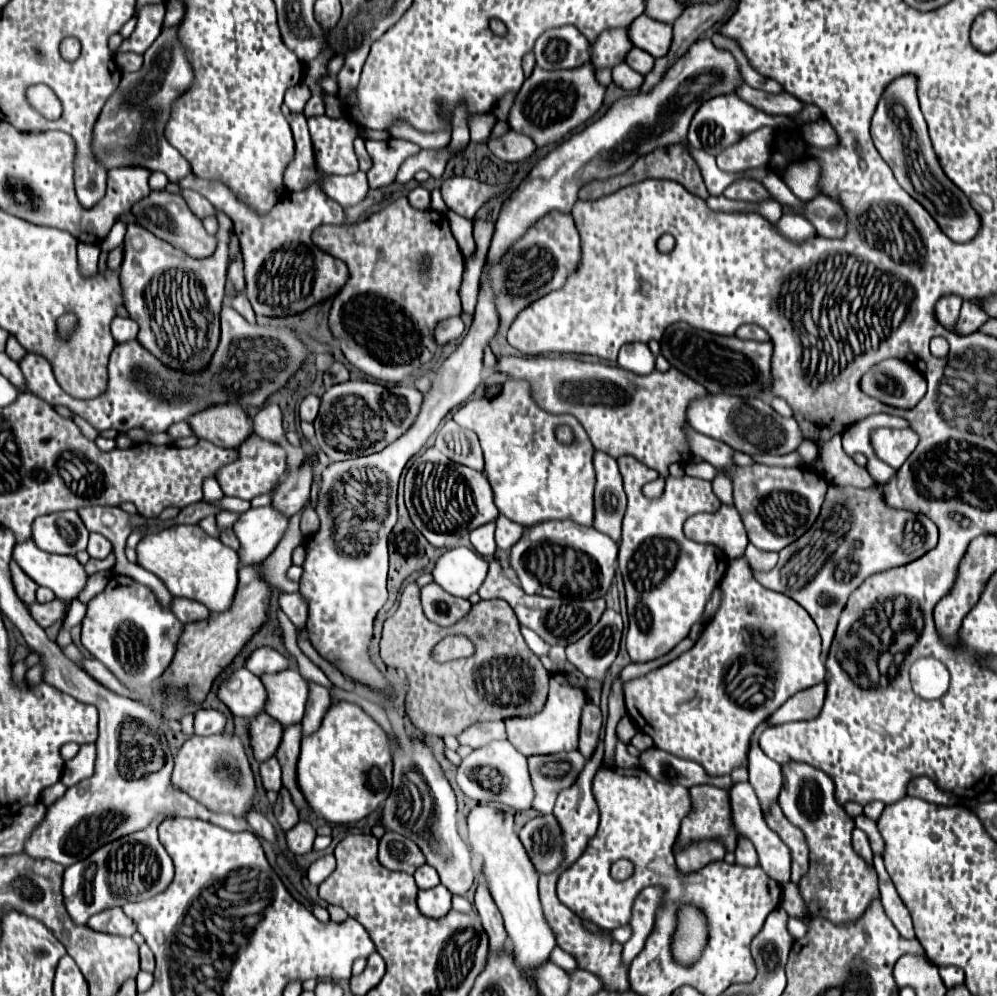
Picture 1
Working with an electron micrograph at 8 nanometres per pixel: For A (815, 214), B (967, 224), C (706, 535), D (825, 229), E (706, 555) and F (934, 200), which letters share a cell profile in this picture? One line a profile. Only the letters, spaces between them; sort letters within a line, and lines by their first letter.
A D
B F
C
E

